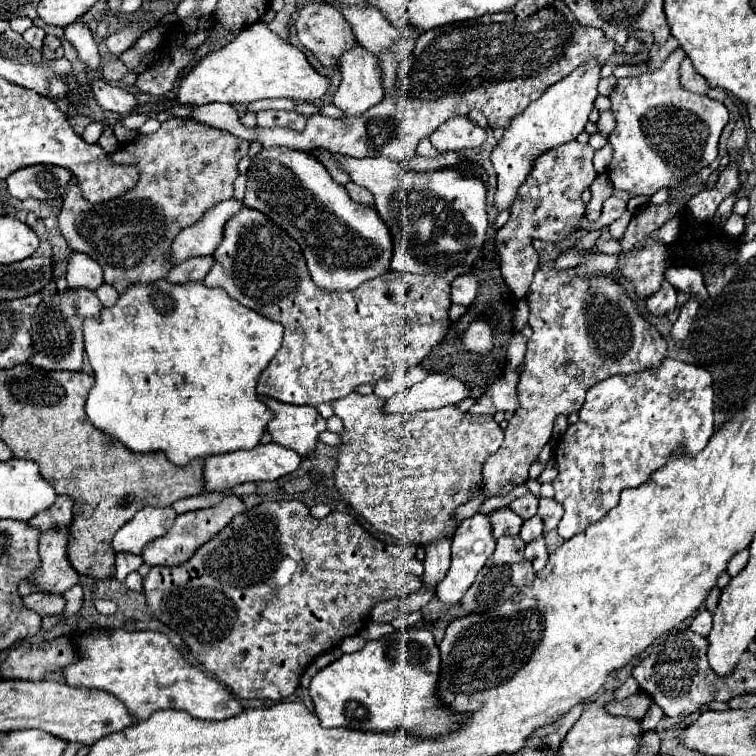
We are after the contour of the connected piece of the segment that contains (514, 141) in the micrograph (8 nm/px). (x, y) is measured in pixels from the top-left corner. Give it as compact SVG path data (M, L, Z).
M587 61L587 65L579 65L573 73L563 77L563 81L551 85L543 97L533 101L521 115L517 115L511 127L505 131L499 145L495 145L491 153L491 161L497 173L497 193L495 205L499 211L509 209L519 185L527 179L533 159L547 149L563 145L565 141L575 139L587 125L589 113L595 107L595 99L599 97L597 85L601 79L601 65L597 61Z

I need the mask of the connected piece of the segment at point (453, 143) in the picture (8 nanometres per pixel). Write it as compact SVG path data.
M451 117L443 125L439 125L435 133L429 135L433 147L439 153L465 151L465 149L481 147L485 137L487 137L485 129L477 127L467 117Z

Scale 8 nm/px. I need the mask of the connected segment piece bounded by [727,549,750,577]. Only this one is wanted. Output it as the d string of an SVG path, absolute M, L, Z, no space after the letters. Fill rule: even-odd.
M744 549L741 553L737 553L735 557L731 557L731 561L729 561L729 565L727 565L727 571L729 571L729 575L733 577L733 575L737 575L741 569L743 569L743 565L747 563L747 559L749 559L750 554L748 549Z

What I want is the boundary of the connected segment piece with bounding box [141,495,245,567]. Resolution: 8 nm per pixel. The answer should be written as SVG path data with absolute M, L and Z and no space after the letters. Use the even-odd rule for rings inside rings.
M227 495L219 505L209 507L209 509L197 509L197 511L189 511L183 515L177 515L173 527L165 533L165 537L159 537L155 541L151 541L145 549L143 549L143 559L147 565L155 567L155 565L165 565L165 567L173 567L173 565L181 565L185 561L189 561L193 557L193 553L207 541L211 541L223 527L227 527L231 523L231 519L239 513L245 511L245 503L241 501L241 497L237 495Z

